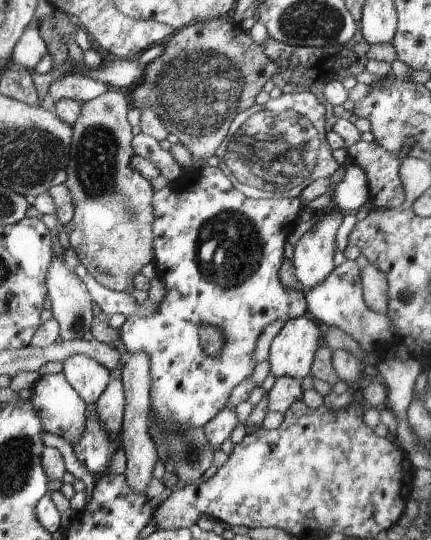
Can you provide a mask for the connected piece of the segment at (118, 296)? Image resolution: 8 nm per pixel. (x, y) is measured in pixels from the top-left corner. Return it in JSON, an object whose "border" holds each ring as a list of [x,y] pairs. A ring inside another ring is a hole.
{"border":[[[82,263],[74,268],[74,272],[86,285],[93,302],[96,302],[106,315],[124,314],[127,318],[130,318],[130,316],[150,318],[160,308],[160,302],[154,302],[150,298],[146,299],[144,303],[138,304],[136,299],[129,293],[106,288],[93,276],[90,276],[90,273],[82,266]]]}

